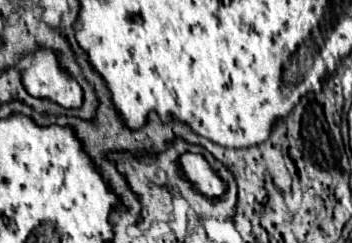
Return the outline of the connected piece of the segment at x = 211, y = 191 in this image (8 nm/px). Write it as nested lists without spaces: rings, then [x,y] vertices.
[[[185,152],[179,156],[179,170],[183,178],[203,196],[221,198],[227,192],[227,182],[209,166],[209,162],[201,154]]]

